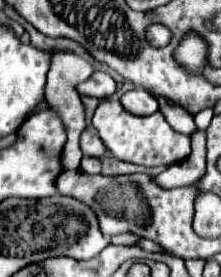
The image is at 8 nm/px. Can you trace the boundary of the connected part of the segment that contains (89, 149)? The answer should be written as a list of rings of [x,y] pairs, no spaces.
[[[81,140],[81,150],[85,156],[95,156],[95,158],[101,158],[105,154],[105,146],[101,144],[101,140]]]

